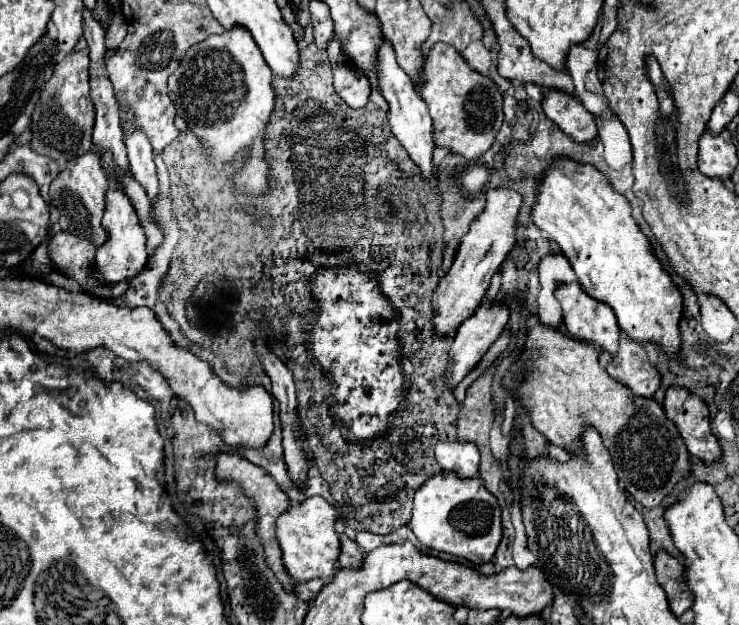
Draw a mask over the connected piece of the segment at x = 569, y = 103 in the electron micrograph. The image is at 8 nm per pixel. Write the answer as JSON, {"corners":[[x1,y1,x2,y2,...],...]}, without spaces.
{"corners":[[547,90,543,110,573,142,593,142,597,138,595,116,577,98,559,90]]}

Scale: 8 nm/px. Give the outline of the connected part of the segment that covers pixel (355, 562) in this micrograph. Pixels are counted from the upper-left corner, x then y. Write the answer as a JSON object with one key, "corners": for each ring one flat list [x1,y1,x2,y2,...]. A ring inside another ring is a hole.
{"corners":[[341,536,339,566,341,568,361,568,363,566,363,554,357,550,357,544,349,540,347,536]]}

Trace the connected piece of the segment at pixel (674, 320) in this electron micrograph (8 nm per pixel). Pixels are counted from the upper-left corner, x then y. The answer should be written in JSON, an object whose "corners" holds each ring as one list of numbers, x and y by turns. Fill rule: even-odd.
{"corners":[[559,158,543,178,531,218,539,230,543,230,553,242,559,244,561,252,565,254,565,258,569,258,573,270,577,272,581,288,591,298,605,302,613,308,617,322,627,338,639,344,653,342,661,346,669,358,677,358,681,348,679,320,683,314,683,296,655,256,651,242,631,216,631,206,627,198,611,188,605,174,595,170,595,166,591,164,579,164,569,158]]}

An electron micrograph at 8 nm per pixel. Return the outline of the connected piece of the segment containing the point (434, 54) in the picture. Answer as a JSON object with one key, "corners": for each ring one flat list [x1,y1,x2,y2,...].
{"corners":[[441,42,433,46,421,76,423,82,419,86,419,94,427,102,433,118,435,144,449,148,467,160,483,156,495,142,495,136,503,124,503,98,495,82,489,76,469,68,461,52]]}

